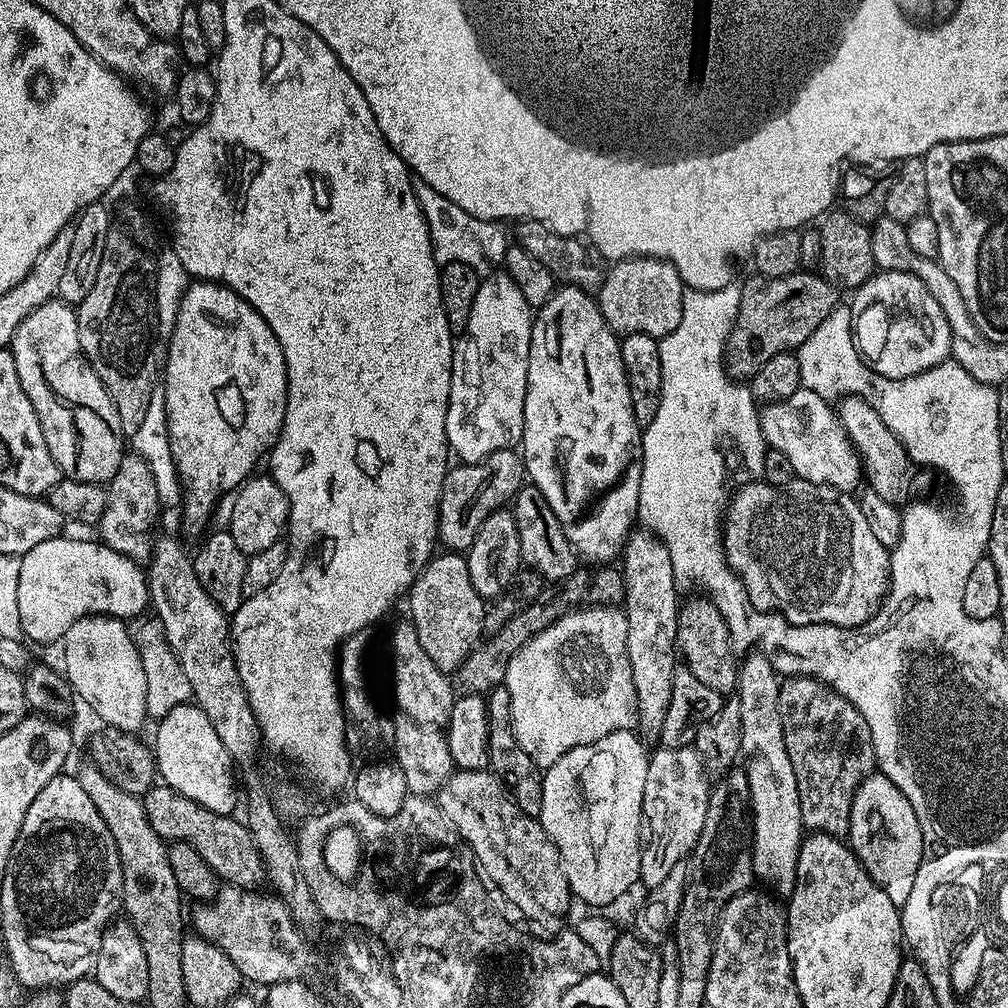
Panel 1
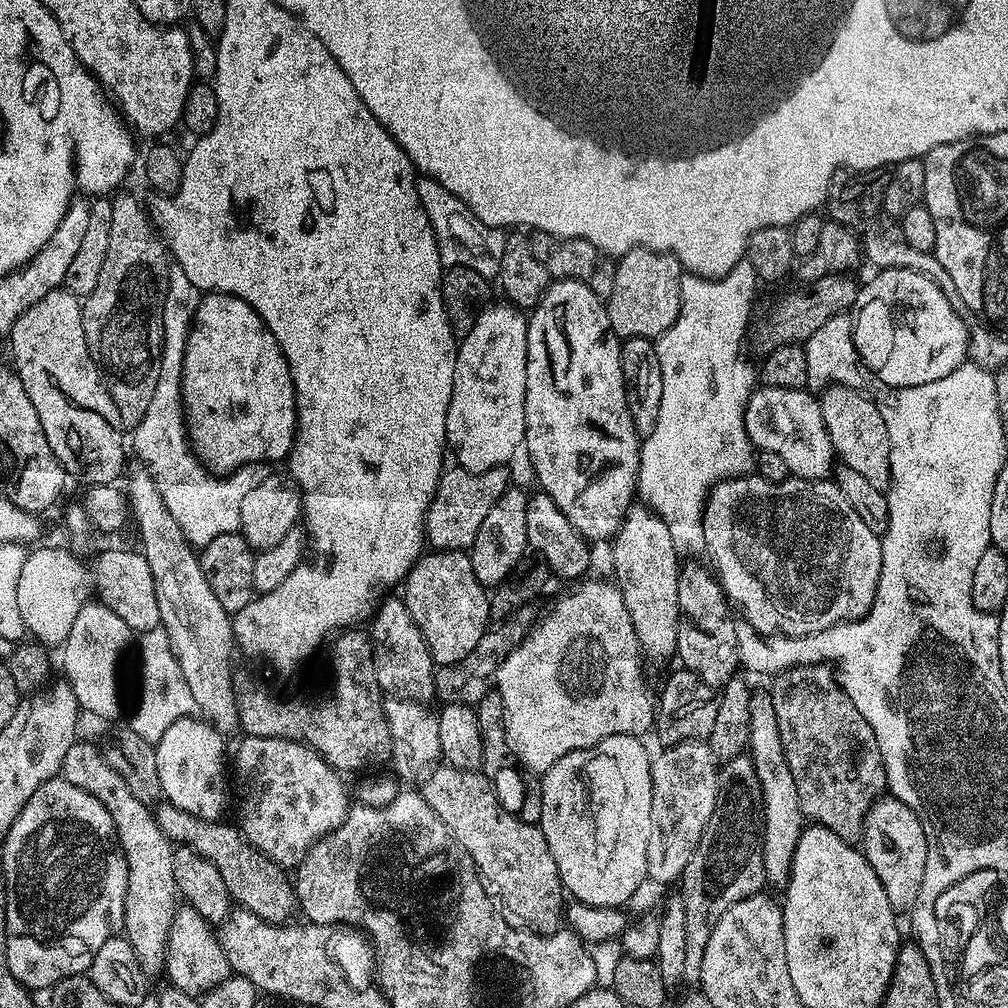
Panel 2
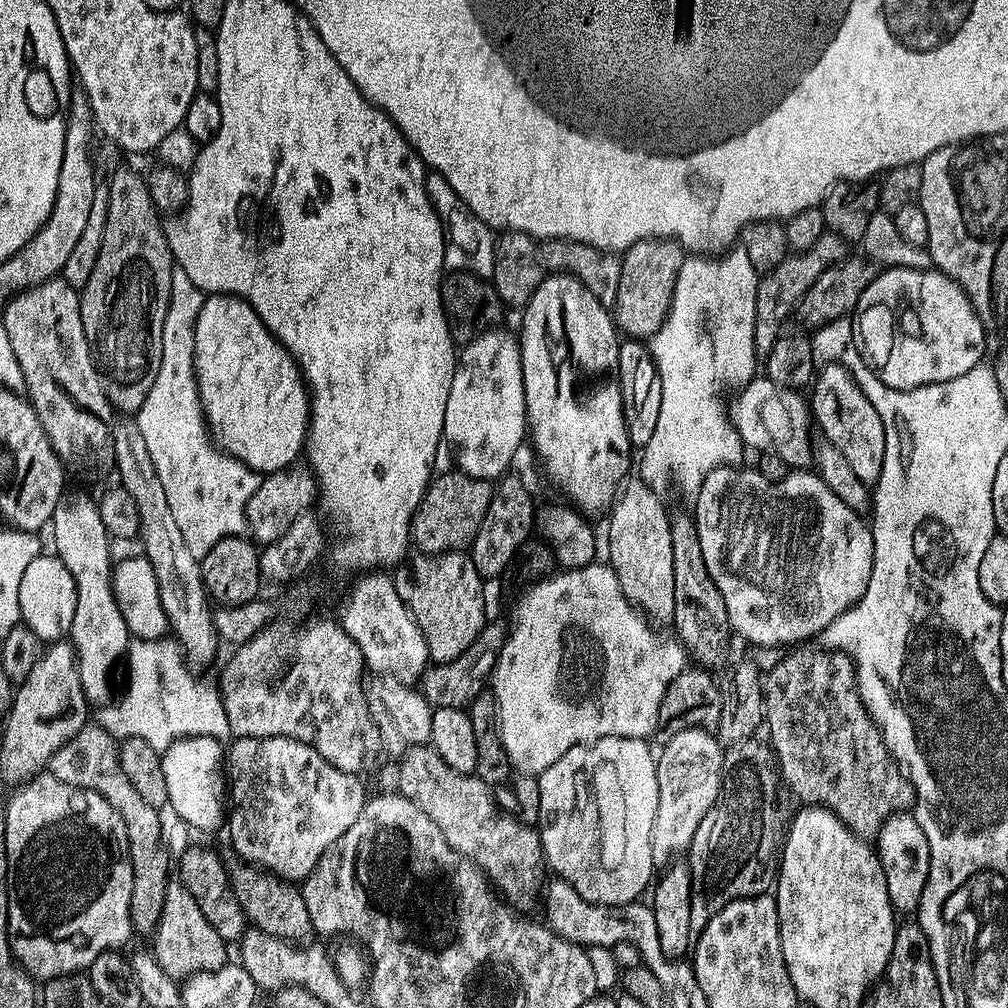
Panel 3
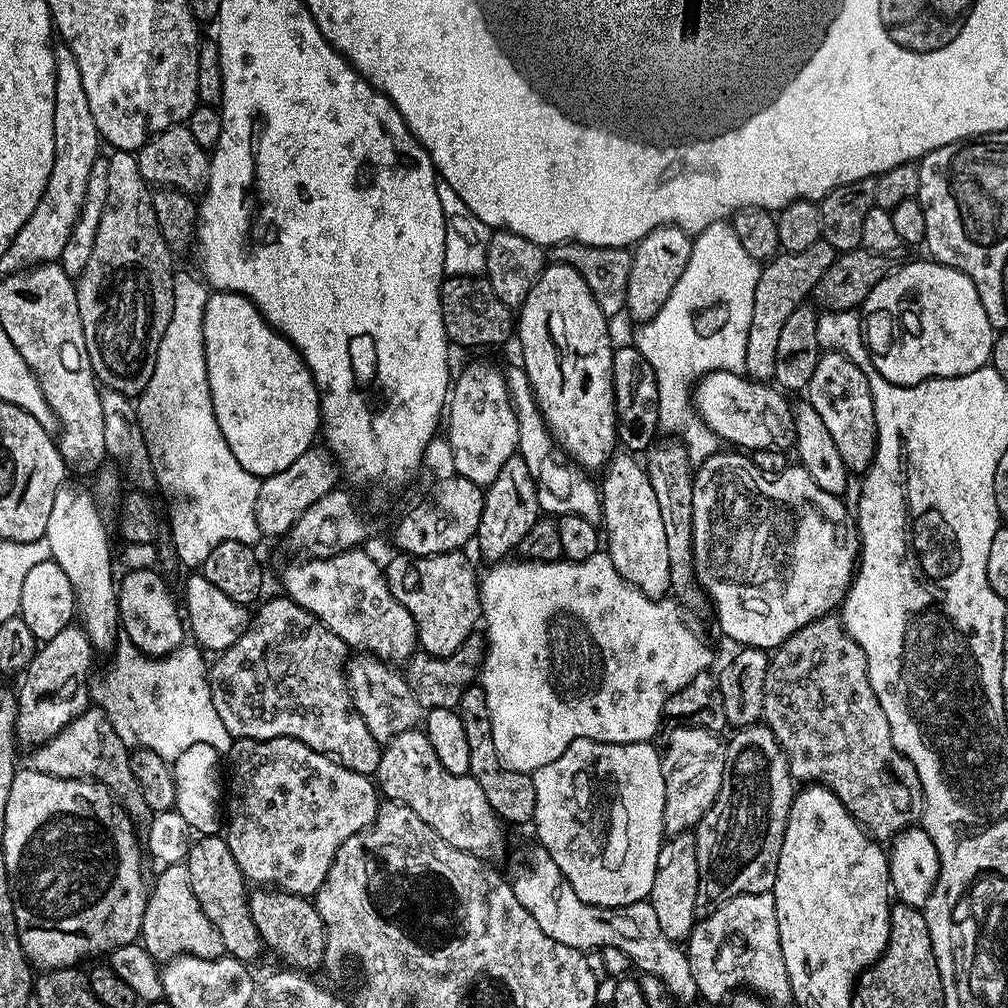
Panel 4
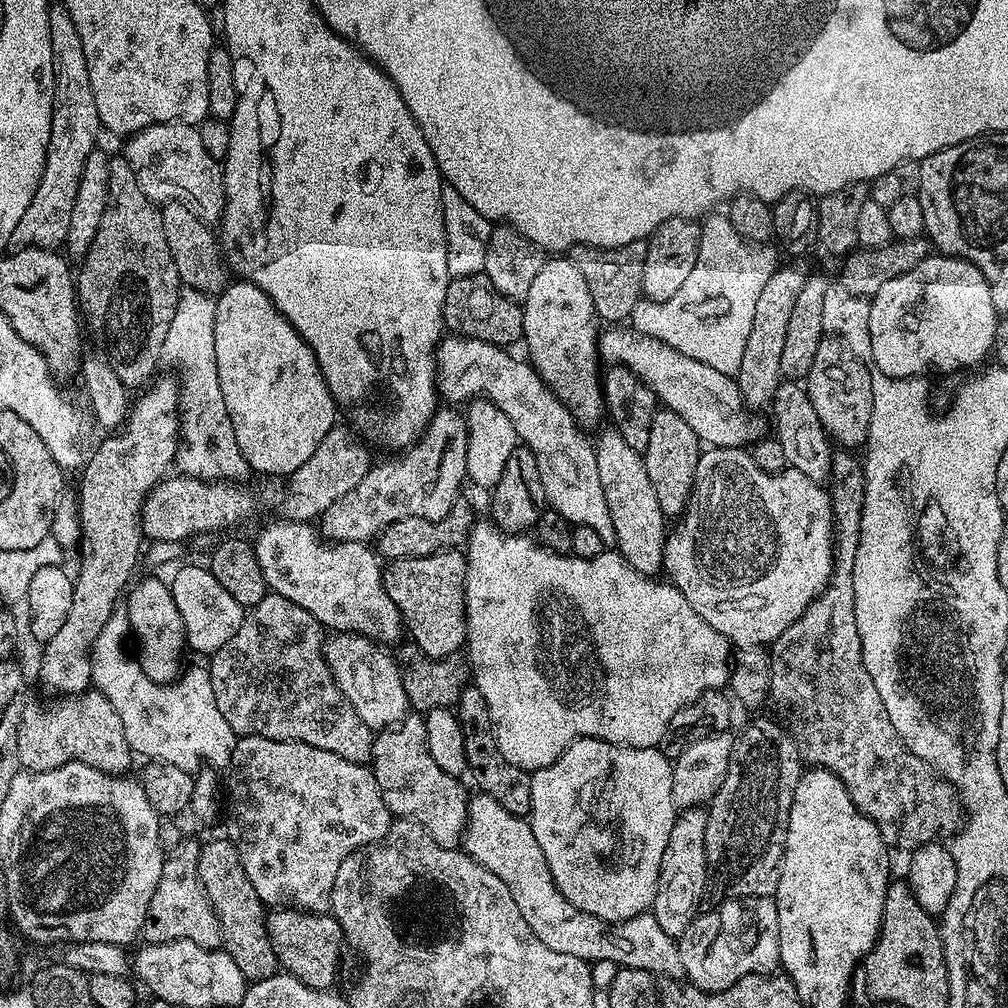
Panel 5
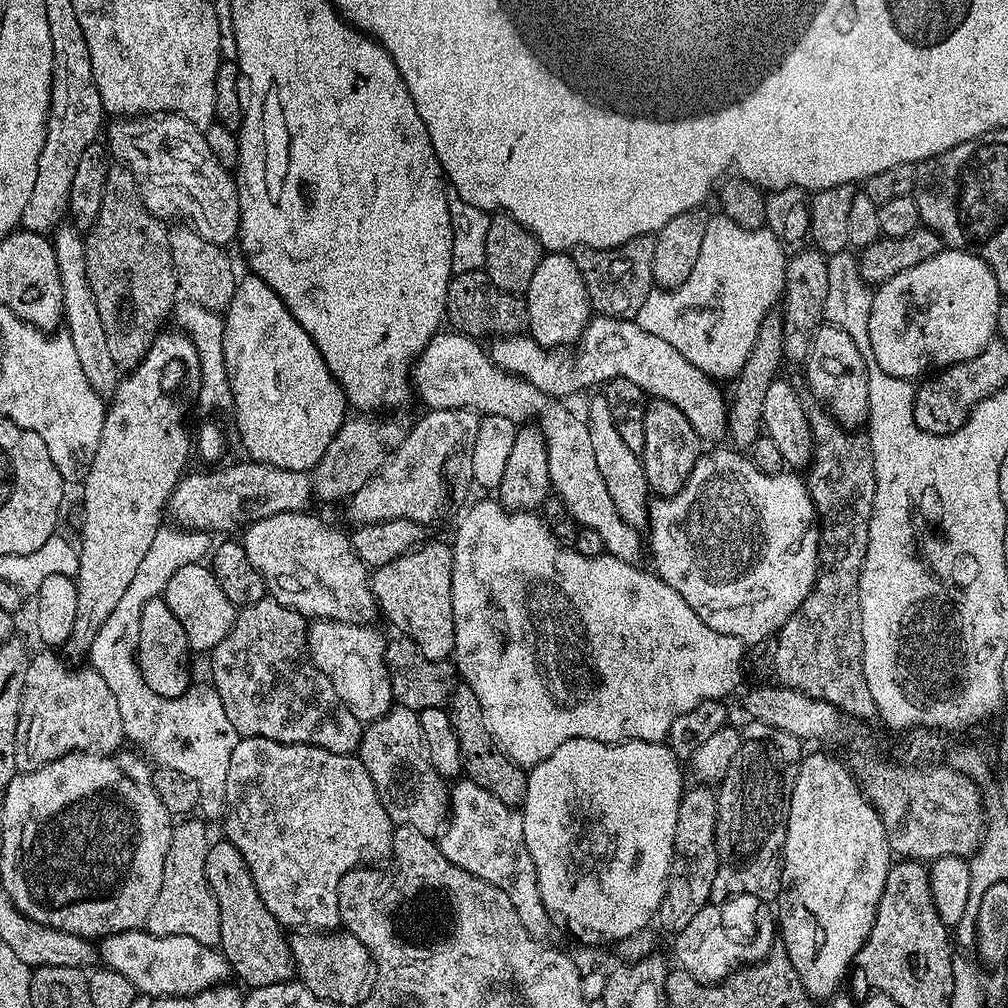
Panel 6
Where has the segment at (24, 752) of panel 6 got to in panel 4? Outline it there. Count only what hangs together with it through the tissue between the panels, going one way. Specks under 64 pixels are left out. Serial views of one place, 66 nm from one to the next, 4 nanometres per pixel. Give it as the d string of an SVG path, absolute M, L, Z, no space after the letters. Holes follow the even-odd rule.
M89 706L81 716L74 718L54 738L35 749L37 772L45 772L67 780L91 780L108 789L121 804L133 821L144 822L146 798L140 800L142 790L134 770L130 770L130 749L124 745L122 738L110 726L110 718L99 706Z

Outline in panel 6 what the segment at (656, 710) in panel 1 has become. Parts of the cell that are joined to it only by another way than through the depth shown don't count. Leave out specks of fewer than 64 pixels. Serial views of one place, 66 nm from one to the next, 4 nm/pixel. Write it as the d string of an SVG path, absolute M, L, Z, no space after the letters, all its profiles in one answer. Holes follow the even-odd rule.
M596 394L596 397L589 402L586 419L590 430L590 442L594 449L594 459L597 460L598 471L602 473L602 478L606 482L606 490L610 490L614 507L630 527L643 529L648 523L650 489L643 470L641 453L630 450L630 446L626 446L626 441L619 436L618 429L614 427L614 418L610 414L610 402L606 402L604 395Z

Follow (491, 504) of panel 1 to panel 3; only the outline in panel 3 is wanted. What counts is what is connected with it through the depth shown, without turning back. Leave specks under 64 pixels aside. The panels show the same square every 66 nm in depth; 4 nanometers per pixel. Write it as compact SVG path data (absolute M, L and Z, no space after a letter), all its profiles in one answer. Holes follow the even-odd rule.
M459 470L441 476L439 473L429 484L412 520L411 543L424 554L467 549L482 526L482 518L486 518L486 510L490 510L493 491L491 480L479 480Z

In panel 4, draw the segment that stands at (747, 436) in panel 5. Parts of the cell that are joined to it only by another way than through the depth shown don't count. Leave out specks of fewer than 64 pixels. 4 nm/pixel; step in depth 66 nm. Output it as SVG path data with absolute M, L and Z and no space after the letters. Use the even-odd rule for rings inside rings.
M713 372L695 381L694 384L696 415L720 437L721 441L727 442L729 445L736 441L736 400L752 400L752 404L756 404L756 412L760 412L760 416L764 416L764 424L768 424L768 432L772 432L772 440L776 440L776 448L787 449L794 440L792 408L790 403L788 404L787 398L789 399L779 387L749 380L747 375L734 372ZM719 388L724 391L724 401L716 400L716 391Z

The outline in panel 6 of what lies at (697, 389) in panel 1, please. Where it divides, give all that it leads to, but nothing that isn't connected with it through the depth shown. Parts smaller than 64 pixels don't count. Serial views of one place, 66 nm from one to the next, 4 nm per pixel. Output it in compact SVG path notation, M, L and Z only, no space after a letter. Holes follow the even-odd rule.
M709 215L706 234L702 238L702 251L698 253L698 262L694 262L694 270L690 270L690 278L677 288L652 291L646 302L642 302L642 310L638 310L636 324L650 334L658 334L658 338L666 338L674 350L685 353L700 368L739 370L746 358L750 358L754 338L758 338L764 317L773 311L772 303L775 300L777 303L784 295L788 261L783 246L767 226L743 228L726 215Z

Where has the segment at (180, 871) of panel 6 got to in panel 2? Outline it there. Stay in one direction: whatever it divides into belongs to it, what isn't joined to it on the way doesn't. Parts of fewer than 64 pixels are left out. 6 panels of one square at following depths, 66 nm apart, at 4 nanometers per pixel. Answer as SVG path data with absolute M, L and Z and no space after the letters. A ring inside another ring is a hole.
M187 906L177 907L174 922L168 939L166 968L172 971L171 983L195 998L203 997L214 988L220 987L229 976L233 975L230 962L223 952L221 937L214 931L209 921L198 914L198 910Z

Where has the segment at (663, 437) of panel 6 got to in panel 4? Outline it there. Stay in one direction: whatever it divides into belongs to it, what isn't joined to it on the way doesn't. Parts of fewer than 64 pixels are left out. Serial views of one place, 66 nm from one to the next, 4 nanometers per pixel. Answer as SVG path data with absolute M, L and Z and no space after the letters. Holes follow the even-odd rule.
M666 436L657 439L648 449L644 465L650 478L654 494L657 495L658 510L661 511L662 526L665 527L666 546L669 547L671 591L685 609L700 610L706 598L696 584L693 570L693 482L694 466L688 448L676 438Z

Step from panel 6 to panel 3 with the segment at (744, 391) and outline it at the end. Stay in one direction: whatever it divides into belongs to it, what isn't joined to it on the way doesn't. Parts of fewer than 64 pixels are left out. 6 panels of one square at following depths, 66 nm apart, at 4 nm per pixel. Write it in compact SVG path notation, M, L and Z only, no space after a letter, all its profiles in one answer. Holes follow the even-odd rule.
M825 231L810 250L789 254L772 272L760 276L760 285L756 291L756 325L754 326L754 346L756 355L767 358L774 350L774 342L778 342L782 329L789 323L788 315L797 311L801 298L818 282L818 278L827 268L833 268L849 255L849 245L834 233Z

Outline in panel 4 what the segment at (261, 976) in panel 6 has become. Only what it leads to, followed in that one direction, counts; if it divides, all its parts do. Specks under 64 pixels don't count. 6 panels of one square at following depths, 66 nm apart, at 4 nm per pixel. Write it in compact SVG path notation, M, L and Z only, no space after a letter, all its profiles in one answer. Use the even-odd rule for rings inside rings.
M204 834L193 839L186 863L194 898L198 898L198 906L202 906L206 918L210 918L218 934L222 934L225 953L245 962L258 959L262 953L262 941L254 926L254 918L250 918L250 884L242 870L238 870L238 862L234 862L234 854L230 854L227 839L220 834Z

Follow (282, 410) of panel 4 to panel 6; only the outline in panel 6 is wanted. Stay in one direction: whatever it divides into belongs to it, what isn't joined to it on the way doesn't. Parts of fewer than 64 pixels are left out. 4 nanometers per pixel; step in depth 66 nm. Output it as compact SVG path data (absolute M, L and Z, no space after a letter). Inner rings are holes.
M251 274L241 275L234 298L230 306L224 309L222 317L222 350L225 352L225 366L232 390L231 407L236 410L236 432L240 435L241 446L257 464L311 473L349 415L350 405L344 397L342 386L326 366L318 346L314 346L314 338L302 330L282 298L278 298L278 294L274 294L274 290L266 286L262 278Z

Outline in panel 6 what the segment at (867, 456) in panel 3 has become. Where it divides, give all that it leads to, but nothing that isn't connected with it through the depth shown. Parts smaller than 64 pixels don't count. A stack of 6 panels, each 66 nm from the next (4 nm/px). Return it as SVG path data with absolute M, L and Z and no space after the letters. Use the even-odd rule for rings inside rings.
M825 323L814 334L812 349L804 372L808 375L808 388L821 400L829 416L832 416L849 430L860 430L867 425L870 415L870 386L868 385L869 361L864 361L865 353L858 346L854 346L854 338L846 334L846 330L836 328Z

